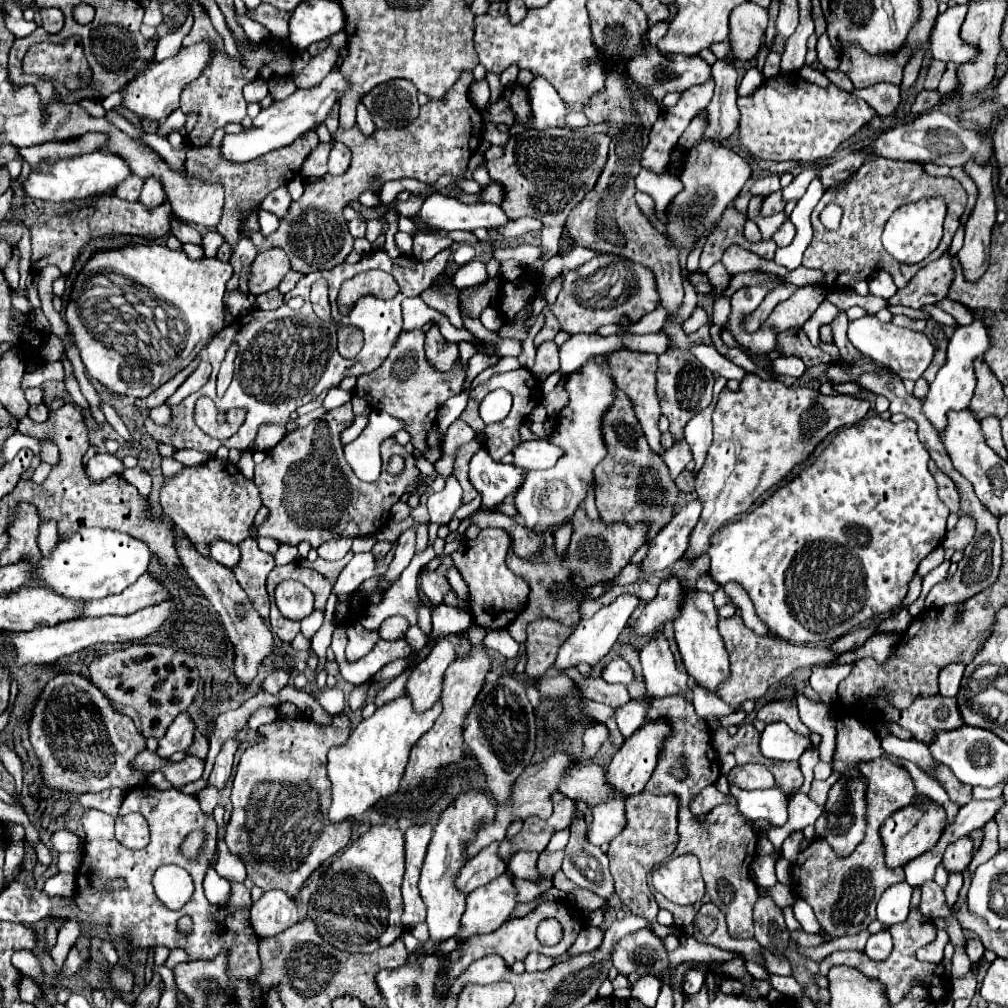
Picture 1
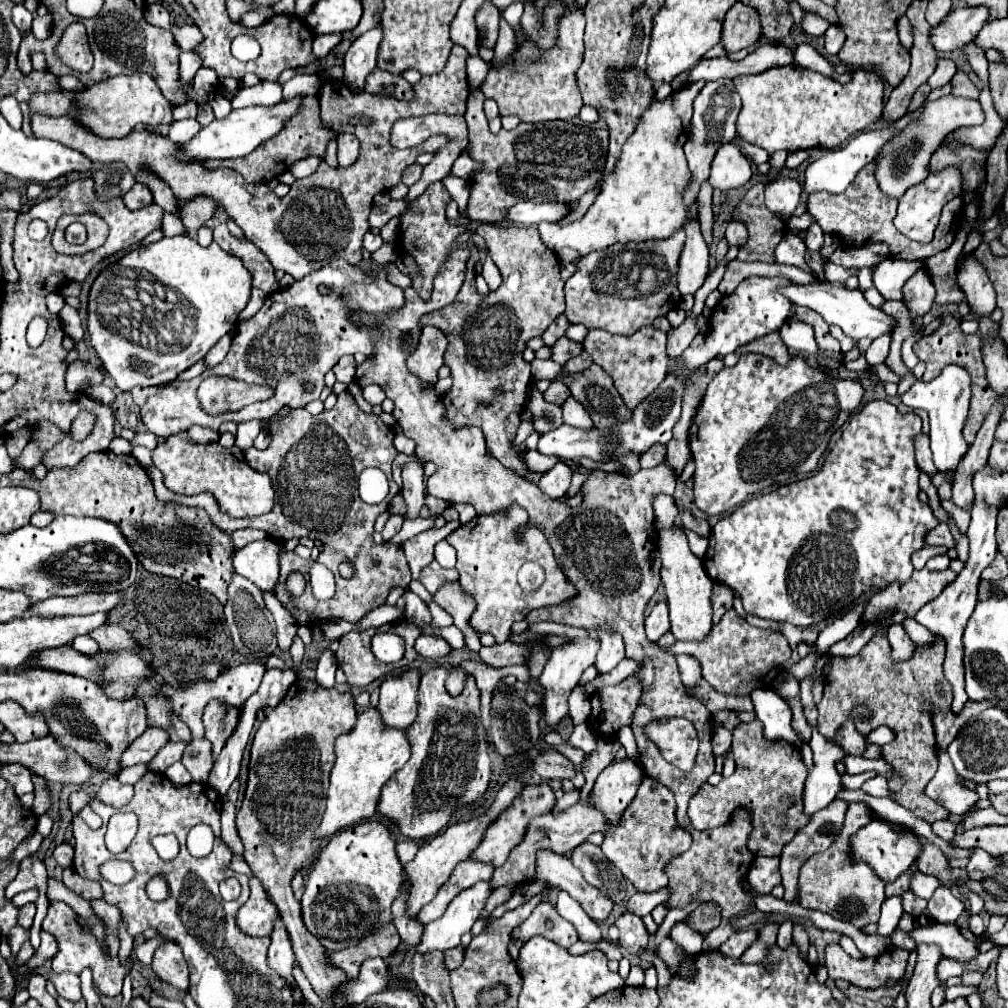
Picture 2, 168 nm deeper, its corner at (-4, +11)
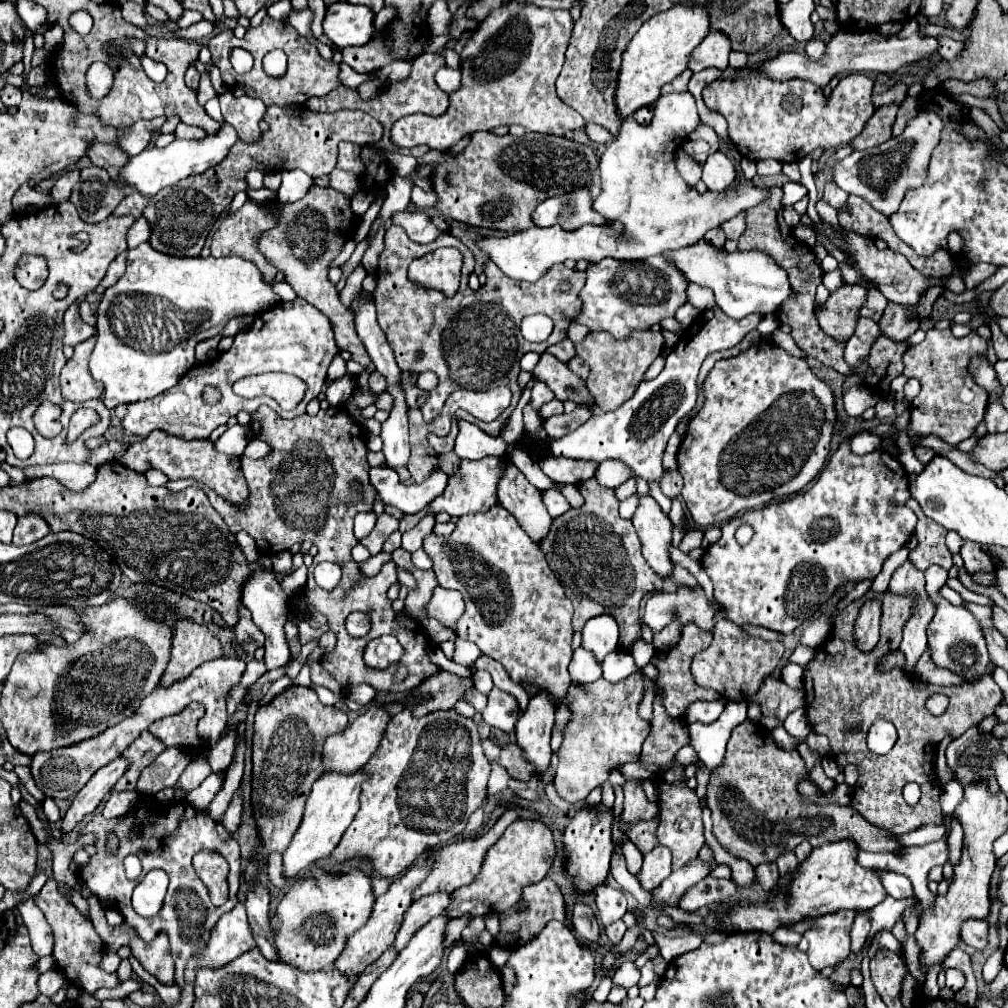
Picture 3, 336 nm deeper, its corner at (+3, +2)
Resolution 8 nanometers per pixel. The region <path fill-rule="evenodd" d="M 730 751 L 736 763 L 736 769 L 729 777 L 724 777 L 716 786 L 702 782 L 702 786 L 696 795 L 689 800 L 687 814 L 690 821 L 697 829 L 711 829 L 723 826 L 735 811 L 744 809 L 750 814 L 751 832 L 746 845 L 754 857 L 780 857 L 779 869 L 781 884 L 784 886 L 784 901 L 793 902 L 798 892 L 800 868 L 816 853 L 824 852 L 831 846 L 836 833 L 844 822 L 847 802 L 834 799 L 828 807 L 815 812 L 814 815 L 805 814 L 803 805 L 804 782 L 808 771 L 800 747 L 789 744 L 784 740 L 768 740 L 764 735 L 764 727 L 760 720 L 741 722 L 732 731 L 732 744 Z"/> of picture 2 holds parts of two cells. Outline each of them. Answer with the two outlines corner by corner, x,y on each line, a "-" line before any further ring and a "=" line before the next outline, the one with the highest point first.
760,720
741,722
732,731
730,751
736,769
716,786
702,782
696,795
689,800
687,814
697,829
723,826
735,811
744,809
750,814
751,832
746,845
754,857
780,857
785,844
811,820
803,805
804,782
808,771
800,747
784,740
768,740
=
834,799
828,807
819,810
819,812
815,812
814,815
811,815
809,824
806,825
805,828
801,828
791,842
785,844
782,855
780,855
779,864
781,884
784,886
785,890
783,897
785,902
795,901
795,896
798,892
800,868
803,868
804,863
811,859
811,856
814,856
819,852
824,852
829,846
831,846
836,837
836,833
838,833
841,824
844,822
848,805
849,804
843,800

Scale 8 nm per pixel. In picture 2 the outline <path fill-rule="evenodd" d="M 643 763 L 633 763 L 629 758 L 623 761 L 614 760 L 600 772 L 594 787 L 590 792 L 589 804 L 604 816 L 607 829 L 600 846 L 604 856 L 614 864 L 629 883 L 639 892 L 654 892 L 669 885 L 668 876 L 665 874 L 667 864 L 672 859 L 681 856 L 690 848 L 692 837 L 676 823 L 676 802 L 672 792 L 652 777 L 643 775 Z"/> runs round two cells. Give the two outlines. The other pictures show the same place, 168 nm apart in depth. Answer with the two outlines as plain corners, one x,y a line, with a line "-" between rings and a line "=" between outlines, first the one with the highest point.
627,757
623,761
612,761
608,767
600,772
600,776
596,778
588,801
591,806
601,813
601,816
604,816
607,827
615,827
620,823
624,810
634,800
637,788
645,777
643,771
643,763
633,763
=
645,776
634,800
624,810
620,823
604,831
600,846
602,853
639,892
654,892
669,885
665,874
667,864
690,848
692,837
676,823
675,811
672,792
652,777

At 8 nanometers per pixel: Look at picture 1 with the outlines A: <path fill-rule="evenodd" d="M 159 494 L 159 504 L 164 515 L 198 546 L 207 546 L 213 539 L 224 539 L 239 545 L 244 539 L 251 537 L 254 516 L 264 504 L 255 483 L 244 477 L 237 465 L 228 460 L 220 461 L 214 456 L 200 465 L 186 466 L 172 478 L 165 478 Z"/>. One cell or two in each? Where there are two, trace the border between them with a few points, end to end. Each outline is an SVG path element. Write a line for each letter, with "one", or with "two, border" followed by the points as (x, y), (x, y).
A: one

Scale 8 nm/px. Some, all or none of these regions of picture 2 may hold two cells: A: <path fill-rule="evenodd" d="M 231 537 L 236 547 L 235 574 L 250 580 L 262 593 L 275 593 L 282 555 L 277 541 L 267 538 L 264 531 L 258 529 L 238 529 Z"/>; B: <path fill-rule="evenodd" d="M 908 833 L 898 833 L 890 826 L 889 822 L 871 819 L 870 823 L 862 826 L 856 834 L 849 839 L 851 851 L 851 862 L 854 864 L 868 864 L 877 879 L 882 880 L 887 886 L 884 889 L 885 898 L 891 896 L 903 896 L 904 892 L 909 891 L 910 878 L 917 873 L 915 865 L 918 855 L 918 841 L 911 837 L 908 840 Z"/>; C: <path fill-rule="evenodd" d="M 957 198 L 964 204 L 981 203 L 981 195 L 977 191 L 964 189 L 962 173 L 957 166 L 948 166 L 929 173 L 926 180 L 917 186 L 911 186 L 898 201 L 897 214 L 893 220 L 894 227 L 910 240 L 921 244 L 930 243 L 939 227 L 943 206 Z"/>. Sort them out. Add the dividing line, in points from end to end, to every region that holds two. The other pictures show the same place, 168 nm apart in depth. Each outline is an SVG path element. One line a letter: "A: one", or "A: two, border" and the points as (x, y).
A: two, border (266, 536), (251, 542), (236, 549)
B: two, border (913, 861), (905, 871), (887, 885)
C: one

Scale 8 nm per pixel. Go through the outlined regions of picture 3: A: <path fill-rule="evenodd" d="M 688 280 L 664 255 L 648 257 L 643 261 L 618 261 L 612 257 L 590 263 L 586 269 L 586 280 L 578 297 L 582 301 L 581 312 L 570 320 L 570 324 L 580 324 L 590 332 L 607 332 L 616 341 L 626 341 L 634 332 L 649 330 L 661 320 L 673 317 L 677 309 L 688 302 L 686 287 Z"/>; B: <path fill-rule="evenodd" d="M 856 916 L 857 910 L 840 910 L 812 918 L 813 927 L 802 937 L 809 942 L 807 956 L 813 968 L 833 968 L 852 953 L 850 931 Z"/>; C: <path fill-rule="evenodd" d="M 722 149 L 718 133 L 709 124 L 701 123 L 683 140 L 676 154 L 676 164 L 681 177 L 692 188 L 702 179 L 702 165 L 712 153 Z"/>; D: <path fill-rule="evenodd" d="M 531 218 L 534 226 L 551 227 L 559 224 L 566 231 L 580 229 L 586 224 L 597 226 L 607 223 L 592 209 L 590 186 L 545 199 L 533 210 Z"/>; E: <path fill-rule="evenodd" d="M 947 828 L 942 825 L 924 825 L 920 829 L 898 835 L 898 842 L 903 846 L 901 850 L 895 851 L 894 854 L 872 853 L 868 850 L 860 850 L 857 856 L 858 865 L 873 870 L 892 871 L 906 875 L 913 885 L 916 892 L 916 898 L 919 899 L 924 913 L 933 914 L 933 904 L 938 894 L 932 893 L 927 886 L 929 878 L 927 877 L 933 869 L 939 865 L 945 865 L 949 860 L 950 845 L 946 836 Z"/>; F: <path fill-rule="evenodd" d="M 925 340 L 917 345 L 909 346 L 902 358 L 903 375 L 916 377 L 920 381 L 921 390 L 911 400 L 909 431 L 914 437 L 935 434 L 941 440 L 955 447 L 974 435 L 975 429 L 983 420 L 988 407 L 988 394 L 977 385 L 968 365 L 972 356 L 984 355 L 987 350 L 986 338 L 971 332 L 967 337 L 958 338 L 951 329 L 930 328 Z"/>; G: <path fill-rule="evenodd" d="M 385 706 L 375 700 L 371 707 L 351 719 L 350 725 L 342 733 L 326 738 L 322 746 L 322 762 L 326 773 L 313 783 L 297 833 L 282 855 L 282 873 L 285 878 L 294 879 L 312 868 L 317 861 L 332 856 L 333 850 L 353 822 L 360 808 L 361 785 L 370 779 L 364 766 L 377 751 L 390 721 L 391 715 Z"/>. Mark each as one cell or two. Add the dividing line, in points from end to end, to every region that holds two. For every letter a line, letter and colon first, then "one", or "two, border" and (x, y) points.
A: one
B: one
C: two, border (680, 150), (691, 158), (701, 166)
D: one
E: two, border (946, 837), (920, 846), (905, 845), (903, 847)
F: one
G: two, border (363, 768), (347, 773), (326, 772)

